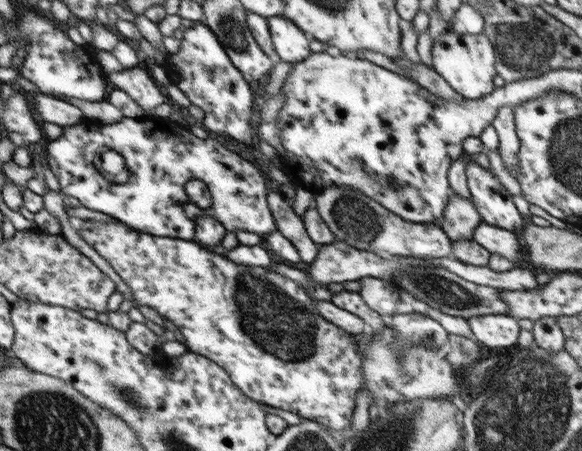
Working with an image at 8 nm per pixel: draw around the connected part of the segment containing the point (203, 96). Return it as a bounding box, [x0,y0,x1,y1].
[163,21,253,146]

